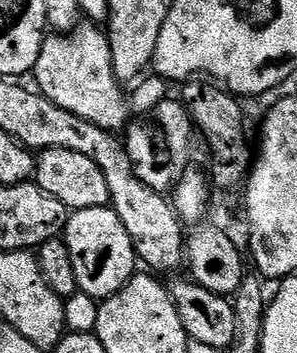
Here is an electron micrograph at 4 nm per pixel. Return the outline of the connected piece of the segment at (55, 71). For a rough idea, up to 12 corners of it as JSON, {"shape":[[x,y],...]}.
{"shape":[[98,23],[48,35],[46,100],[118,133],[132,119]]}

